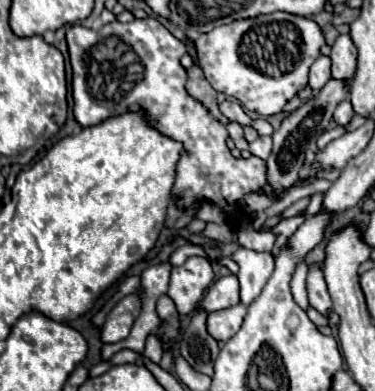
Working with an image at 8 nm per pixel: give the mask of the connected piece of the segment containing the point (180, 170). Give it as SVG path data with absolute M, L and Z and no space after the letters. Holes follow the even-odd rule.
M151 17L135 19L133 23L107 23L97 31L87 29L83 25L73 25L67 31L67 45L69 45L69 59L73 69L75 121L81 127L91 127L103 123L113 115L121 115L127 111L141 111L153 129L157 129L165 137L177 139L183 145L181 157L177 161L175 185L171 191L177 207L189 209L197 201L209 201L225 213L227 217L225 221L231 227L239 227L245 219L243 209L239 209L239 201L249 193L259 193L259 191L269 193L265 161L257 159L255 155L251 155L249 159L233 157L225 143L227 141L225 123L217 121L201 101L193 99L185 91L187 73L179 63L183 53L187 53L185 45ZM107 37L115 37L135 51L131 61L131 77L129 77L131 87L115 87L119 79L125 79L125 75L121 75L123 73L121 63L119 65L89 63L91 49L97 43L105 41Z

